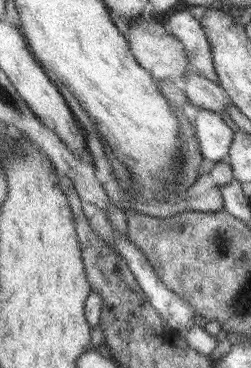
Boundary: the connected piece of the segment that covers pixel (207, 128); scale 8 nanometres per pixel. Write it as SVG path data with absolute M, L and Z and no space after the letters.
M198 107L193 110L194 134L203 159L227 161L234 132L221 115Z

